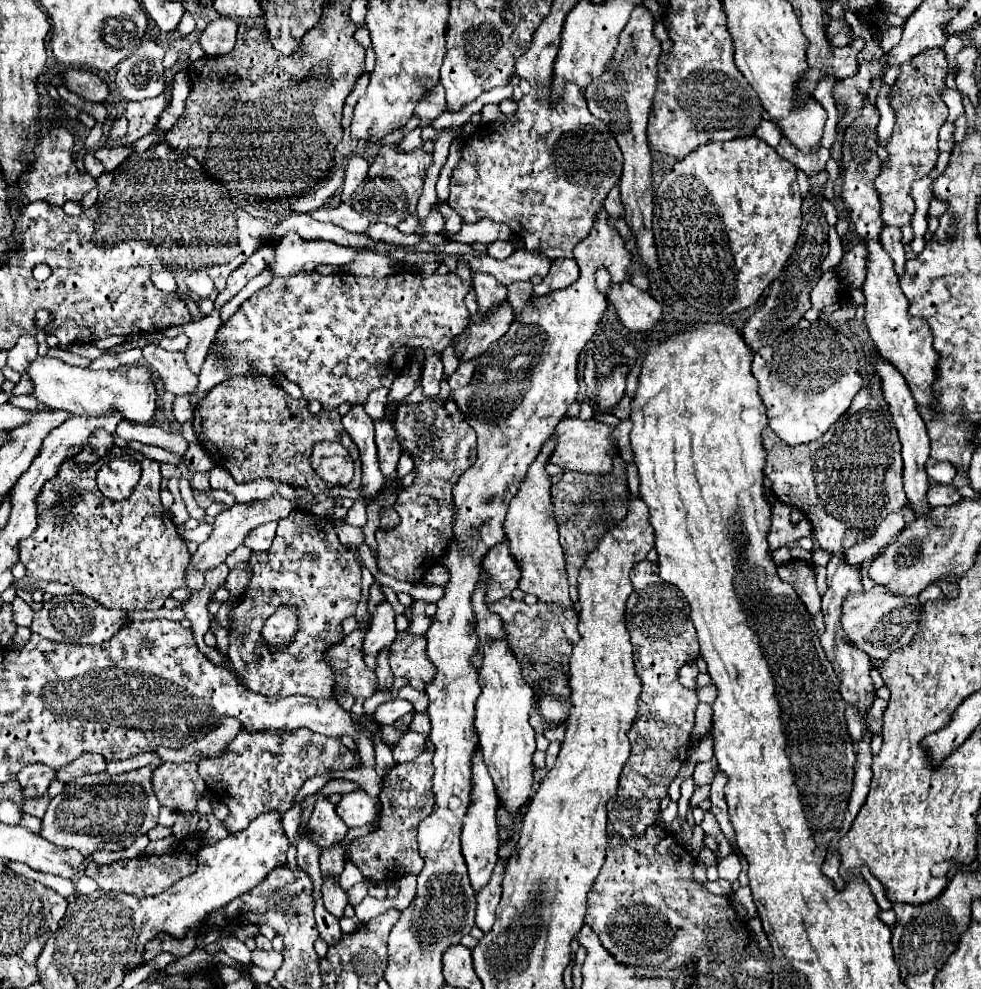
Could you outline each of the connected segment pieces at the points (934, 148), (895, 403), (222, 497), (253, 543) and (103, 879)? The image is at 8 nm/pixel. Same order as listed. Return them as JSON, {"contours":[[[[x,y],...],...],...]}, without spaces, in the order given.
{"contours":[[[[928,49],[918,53],[914,59],[902,63],[902,71],[900,77],[896,79],[898,85],[892,87],[892,109],[896,113],[896,127],[894,127],[894,135],[888,143],[880,143],[882,147],[886,147],[888,151],[888,161],[882,165],[882,171],[876,179],[876,191],[880,195],[880,203],[882,203],[882,219],[886,225],[894,225],[894,227],[904,227],[910,225],[912,221],[912,213],[914,213],[914,201],[910,197],[910,183],[926,177],[938,161],[938,131],[942,127],[942,123],[948,119],[948,107],[942,103],[940,99],[940,89],[944,89],[944,77],[948,73],[948,65],[946,65],[946,57],[942,49]]],[[[880,355],[874,357],[874,365],[876,365],[876,375],[882,379],[882,395],[888,403],[888,411],[892,415],[892,421],[896,425],[900,443],[902,443],[902,459],[904,459],[904,491],[908,501],[914,505],[914,513],[918,515],[928,515],[930,507],[926,503],[926,491],[930,487],[928,475],[924,471],[924,463],[930,457],[930,439],[926,433],[926,425],[922,421],[922,417],[916,411],[916,403],[912,399],[912,393],[902,377],[900,371],[894,371],[894,367],[890,367],[890,363],[886,359],[882,359]]],[[[211,489],[207,495],[215,501],[223,503],[227,507],[232,507],[236,503],[234,496],[224,490]]],[[[276,523],[260,525],[260,527],[256,527],[250,535],[246,535],[244,545],[250,547],[252,551],[266,551],[266,549],[270,549],[270,545],[272,545],[274,533],[276,533]]],[[[176,849],[172,853],[160,855],[160,857],[136,857],[136,859],[122,859],[106,867],[98,867],[94,861],[88,863],[86,875],[92,877],[102,891],[116,891],[116,893],[132,893],[138,897],[148,897],[148,895],[158,895],[166,891],[170,885],[174,885],[178,879],[190,875],[196,871],[196,859],[190,861],[188,865],[188,851],[186,849]]]]}

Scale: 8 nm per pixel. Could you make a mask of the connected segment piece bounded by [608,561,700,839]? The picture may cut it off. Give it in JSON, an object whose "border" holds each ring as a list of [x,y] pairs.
{"border":[[[656,563],[634,565],[630,581],[634,591],[626,605],[626,627],[632,635],[636,673],[644,689],[638,699],[638,715],[628,731],[632,749],[626,773],[620,775],[620,787],[608,803],[608,821],[624,839],[644,835],[646,827],[654,825],[660,799],[668,795],[668,785],[688,759],[694,711],[700,703],[696,691],[684,689],[678,681],[680,667],[700,657],[696,629],[688,615],[690,605],[674,585],[666,585],[658,577]]]}

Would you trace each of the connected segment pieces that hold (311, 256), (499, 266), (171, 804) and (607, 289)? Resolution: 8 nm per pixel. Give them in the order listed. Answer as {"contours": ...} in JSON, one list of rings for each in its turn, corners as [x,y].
{"contours":[[[[288,233],[276,245],[274,263],[270,263],[268,269],[274,277],[290,277],[300,271],[314,271],[318,265],[344,267],[364,251],[366,249],[350,249],[330,241],[304,241],[296,233]]],[[[514,251],[510,257],[506,259],[494,259],[490,255],[484,257],[472,257],[472,255],[460,255],[460,259],[464,259],[472,271],[478,273],[488,273],[492,277],[496,277],[502,285],[510,285],[516,281],[530,281],[532,277],[544,277],[550,271],[552,261],[546,255],[538,255],[538,253],[530,253],[530,251]]],[[[164,763],[162,767],[154,771],[152,787],[154,787],[158,801],[164,807],[172,811],[194,811],[196,799],[202,797],[202,791],[204,791],[204,779],[200,777],[196,763]]],[[[598,269],[596,285],[616,307],[618,319],[628,331],[650,331],[662,319],[662,305],[650,299],[650,293],[636,289],[632,283],[612,285],[606,269]]]]}

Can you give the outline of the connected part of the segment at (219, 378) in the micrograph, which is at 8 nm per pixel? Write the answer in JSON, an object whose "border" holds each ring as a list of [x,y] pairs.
{"border":[[[210,353],[210,355],[206,357],[206,361],[204,361],[204,367],[202,367],[200,375],[198,375],[198,387],[196,387],[196,391],[190,395],[190,403],[192,403],[192,405],[200,403],[200,399],[204,399],[204,397],[210,393],[212,387],[216,387],[218,383],[226,381],[226,377],[228,377],[226,363]]]}

